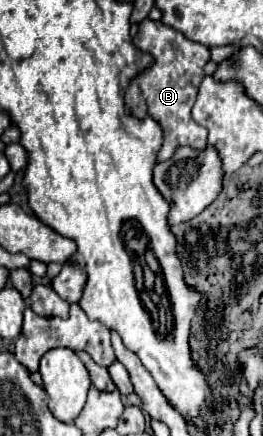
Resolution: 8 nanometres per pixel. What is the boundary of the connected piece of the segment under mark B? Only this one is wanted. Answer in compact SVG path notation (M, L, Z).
M143 19L139 23L139 33L135 45L141 51L151 53L153 65L133 77L125 89L125 113L135 119L151 117L163 129L163 147L157 153L157 161L169 161L179 147L205 149L207 129L197 125L191 117L191 107L197 97L199 83L205 77L205 65L209 61L209 49L185 39L179 31L163 25L161 21Z

